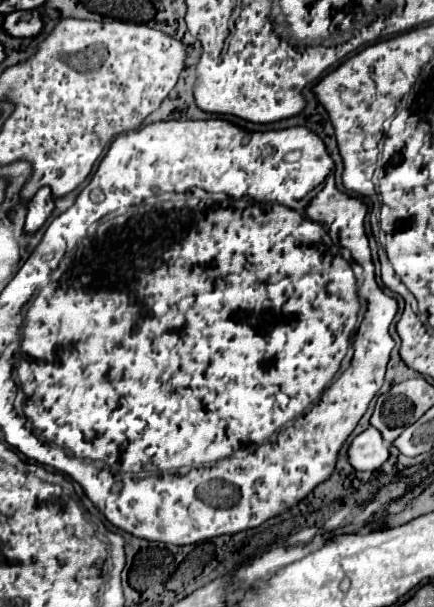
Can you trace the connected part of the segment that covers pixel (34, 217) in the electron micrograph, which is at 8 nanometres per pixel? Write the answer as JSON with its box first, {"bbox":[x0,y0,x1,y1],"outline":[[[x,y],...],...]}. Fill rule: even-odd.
{"bbox":[25,187,55,235],"outline":[[[41,187],[37,191],[37,197],[33,197],[27,205],[27,221],[25,221],[25,233],[33,235],[37,233],[45,221],[49,219],[49,215],[53,213],[55,205],[53,205],[53,197],[51,197],[51,189],[49,187]]]}

